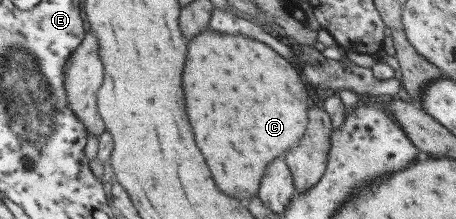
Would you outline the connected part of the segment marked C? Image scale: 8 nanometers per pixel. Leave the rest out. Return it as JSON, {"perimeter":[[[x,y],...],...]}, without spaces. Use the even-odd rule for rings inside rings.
{"perimeter":[[[214,29],[196,37],[190,43],[184,71],[186,111],[216,185],[247,203],[259,195],[268,165],[304,139],[310,97],[294,65],[266,43]]]}

